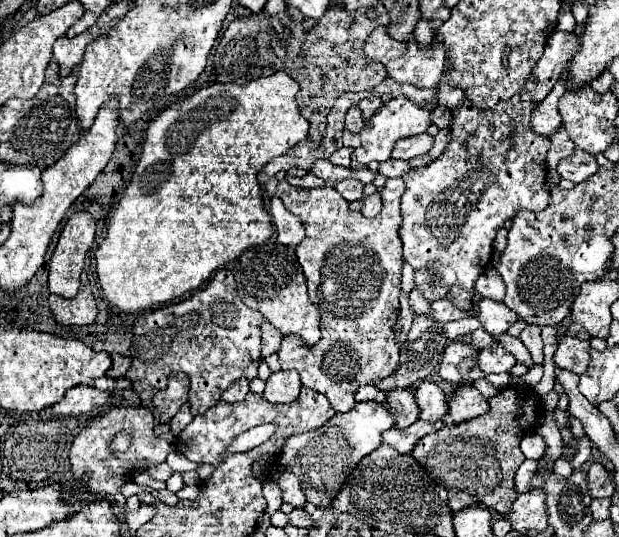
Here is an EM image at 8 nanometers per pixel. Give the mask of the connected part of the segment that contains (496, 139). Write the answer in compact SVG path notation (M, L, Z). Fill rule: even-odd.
M555 31L547 39L543 57L533 67L525 87L517 95L513 95L513 99L501 101L489 111L477 109L473 107L473 103L469 103L469 99L465 99L465 103L457 107L457 111L451 111L451 143L447 145L447 149L427 167L411 169L403 175L407 187L401 199L403 225L399 229L399 237L403 243L403 259L411 263L413 269L427 267L435 271L435 275L441 277L445 285L449 285L449 297L459 309L471 309L471 287L475 287L477 277L487 271L493 255L493 239L503 227L503 223L511 219L521 207L529 211L543 211L549 205L551 191L545 187L545 155L549 151L549 137L531 131L531 111L555 87L561 73L565 73L569 59L573 59L573 55L577 53L577 47L579 39L573 33Z

